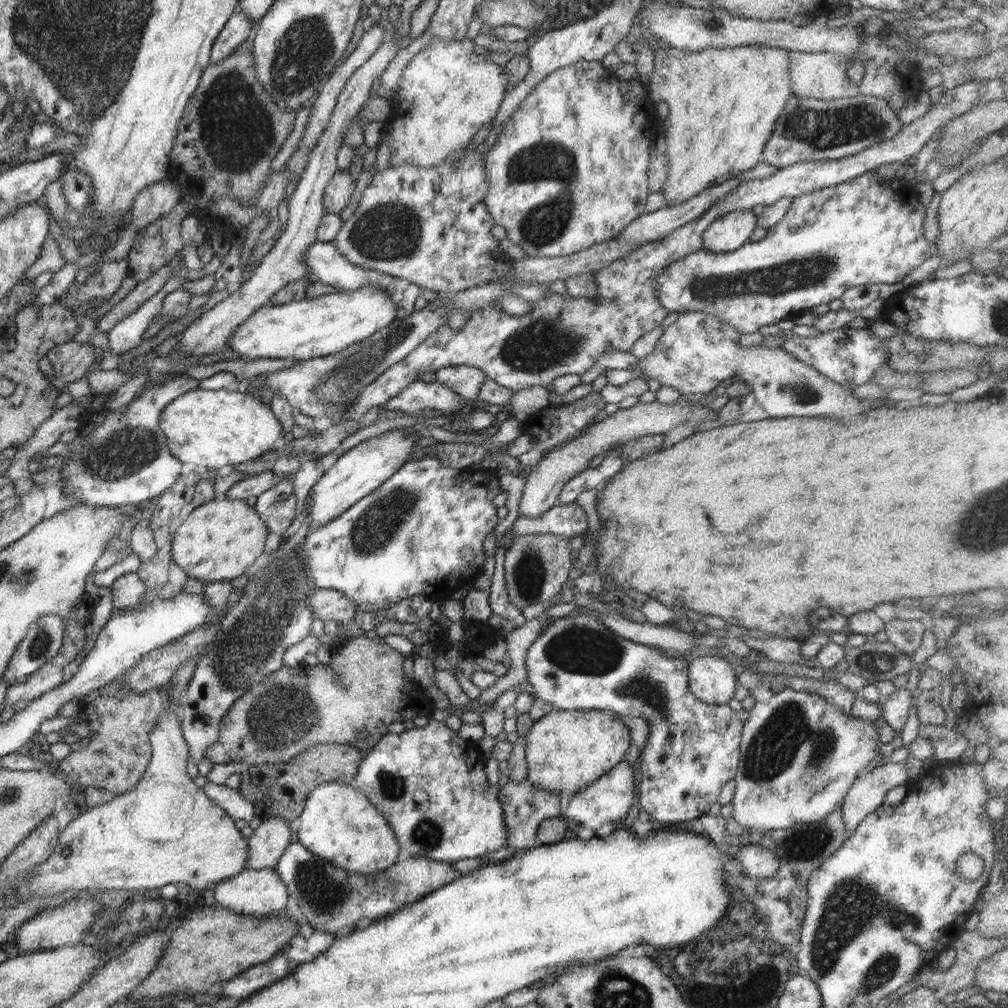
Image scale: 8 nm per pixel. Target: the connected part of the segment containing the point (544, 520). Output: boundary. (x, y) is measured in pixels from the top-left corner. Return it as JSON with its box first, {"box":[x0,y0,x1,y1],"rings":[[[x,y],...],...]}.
{"box":[505,502,588,543],"rings":[[[575,502],[556,504],[538,518],[519,515],[505,539],[510,543],[513,539],[526,534],[555,534],[571,539],[586,533],[588,529],[586,518],[584,509]]]}

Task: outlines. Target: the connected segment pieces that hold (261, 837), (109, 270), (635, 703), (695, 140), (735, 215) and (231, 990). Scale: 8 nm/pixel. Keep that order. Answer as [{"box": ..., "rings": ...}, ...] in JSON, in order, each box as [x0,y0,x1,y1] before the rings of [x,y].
[{"box":[247,815,294,870],"rings":[[[270,815],[247,839],[248,868],[252,870],[274,868],[281,854],[294,839],[294,825],[281,816]]]},{"box":[59,258,128,310],"rings":[[[128,258],[118,262],[104,262],[102,268],[90,275],[85,280],[85,283],[70,283],[66,294],[60,298],[59,302],[65,305],[66,308],[74,310],[77,304],[81,304],[85,300],[93,300],[93,298],[100,297],[108,299],[121,286],[121,282],[128,271]]]},{"box":[525,610,744,826],"rings":[[[578,610],[576,613],[566,617],[558,617],[550,622],[541,632],[540,637],[530,646],[525,660],[525,668],[527,671],[527,682],[534,689],[534,697],[543,700],[554,706],[554,710],[600,710],[612,711],[623,717],[644,718],[647,720],[650,732],[646,740],[646,747],[641,751],[638,758],[641,763],[638,764],[638,774],[640,774],[640,782],[638,782],[638,806],[635,810],[644,810],[650,814],[653,821],[675,826],[682,821],[694,820],[697,816],[708,812],[709,808],[719,800],[724,785],[732,780],[739,769],[739,760],[741,759],[741,741],[742,728],[744,721],[740,720],[739,713],[735,711],[729,704],[706,704],[705,701],[698,700],[693,692],[689,689],[688,680],[688,656],[687,654],[667,654],[652,647],[626,640],[610,629],[604,627],[604,623],[595,613],[584,610]]]},{"box":[648,39,794,207],"rings":[[[654,39],[651,46],[655,46],[655,55],[654,70],[648,78],[648,96],[656,103],[666,102],[670,109],[664,135],[667,167],[670,169],[666,183],[659,192],[666,196],[666,207],[672,207],[762,163],[766,142],[772,136],[786,103],[794,95],[789,75],[789,50],[748,45],[706,47],[690,52],[659,44]]]},{"box":[703,209,756,253],"rings":[[[752,209],[727,212],[704,231],[703,248],[715,253],[734,252],[750,240],[756,225]]]},{"box":[219,949,292,998],"rings":[[[284,949],[276,953],[269,961],[251,966],[240,976],[230,982],[222,982],[219,994],[222,998],[243,998],[253,995],[256,991],[281,981],[292,970],[288,966],[288,959],[283,955]]]}]

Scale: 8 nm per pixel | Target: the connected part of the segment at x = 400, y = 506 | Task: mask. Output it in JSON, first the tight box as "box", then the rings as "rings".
{"box":[297,456,501,613],"rings":[[[439,456],[436,458],[423,458],[422,460],[406,461],[386,482],[382,483],[374,492],[361,498],[354,506],[351,506],[346,512],[343,512],[338,518],[331,520],[328,524],[320,528],[310,530],[299,544],[297,556],[303,564],[303,576],[308,582],[311,582],[315,588],[328,588],[336,590],[344,597],[350,598],[350,601],[358,605],[359,610],[365,613],[376,613],[383,609],[393,608],[404,598],[412,596],[427,596],[436,598],[448,598],[459,589],[464,589],[471,584],[472,580],[478,578],[483,570],[485,556],[483,553],[484,539],[486,535],[494,531],[499,522],[496,515],[496,507],[492,499],[499,494],[501,488],[499,478],[492,470],[480,472],[480,470],[470,470],[469,468],[455,469],[442,465]]]}

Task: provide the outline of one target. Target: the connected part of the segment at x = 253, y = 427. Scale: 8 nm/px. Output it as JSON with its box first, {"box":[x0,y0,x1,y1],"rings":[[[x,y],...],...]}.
{"box":[161,390,283,472],"rings":[[[190,390],[173,400],[161,413],[161,427],[165,432],[169,448],[181,464],[194,464],[199,470],[213,469],[214,472],[226,464],[239,466],[254,460],[266,452],[283,437],[283,424],[274,412],[262,401],[240,391],[229,390]]]}

